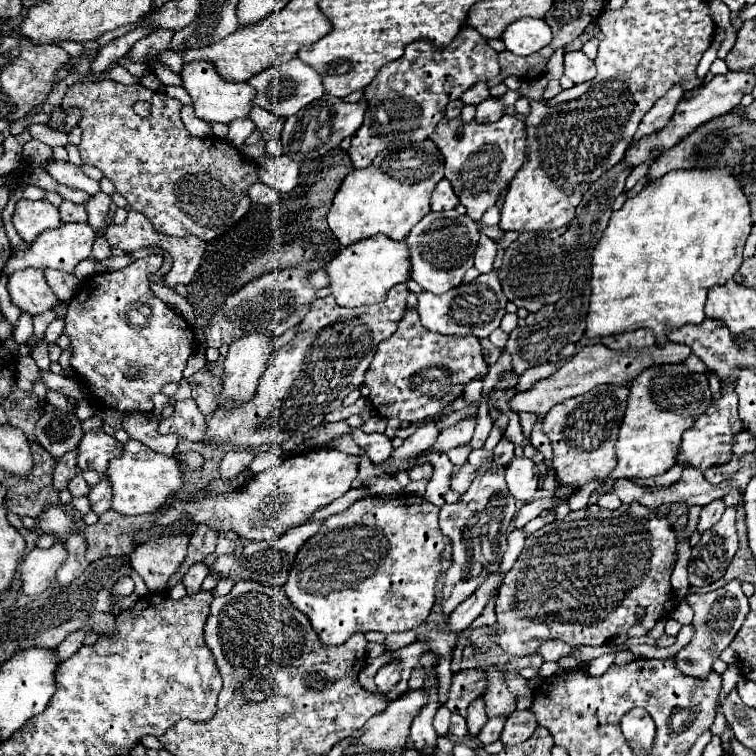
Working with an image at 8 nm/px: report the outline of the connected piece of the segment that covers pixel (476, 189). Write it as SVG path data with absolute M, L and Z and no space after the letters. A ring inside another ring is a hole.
M509 114L493 124L463 124L459 118L445 118L429 138L439 144L445 158L445 178L451 182L459 202L467 208L467 216L475 222L495 206L501 192L525 162L525 124Z

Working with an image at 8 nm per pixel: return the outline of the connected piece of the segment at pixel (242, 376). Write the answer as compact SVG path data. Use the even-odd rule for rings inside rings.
M249 332L247 336L231 342L221 370L223 392L219 396L219 404L229 400L249 400L257 390L257 382L271 358L271 352L275 352L273 338L265 332Z

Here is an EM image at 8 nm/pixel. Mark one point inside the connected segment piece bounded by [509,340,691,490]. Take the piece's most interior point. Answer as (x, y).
(596, 364)

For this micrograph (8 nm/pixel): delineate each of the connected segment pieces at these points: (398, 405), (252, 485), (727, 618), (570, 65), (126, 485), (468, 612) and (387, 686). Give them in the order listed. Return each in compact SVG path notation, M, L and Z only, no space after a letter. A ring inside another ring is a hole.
M407 308L395 334L379 344L365 372L365 386L369 386L369 400L381 416L397 416L415 424L441 412L447 402L461 396L463 386L477 374L487 374L487 364L475 336L439 336L427 332L419 322L417 310Z
M315 448L305 454L285 458L277 466L255 474L239 492L211 496L199 502L175 502L157 524L171 524L183 518L183 512L197 524L205 522L219 532L235 530L249 540L277 540L283 532L305 522L305 518L319 506L341 498L357 478L359 456L351 456L331 448Z
M731 580L731 582L727 582L725 586L721 586L721 588L713 590L713 592L707 592L707 594L689 592L685 596L687 604L695 612L695 618L693 618L695 634L693 634L693 640L685 648L681 648L677 652L677 656L675 656L677 658L677 668L683 674L695 676L695 678L705 678L711 672L713 658L717 658L719 652L729 646L729 642L733 640L737 630L743 626L743 620L745 620L745 616L749 612L749 600L743 594L741 584L743 584L741 580Z
M567 52L565 54L565 76L575 84L589 82L595 76L593 60L589 60L583 52Z
M129 440L125 444L123 456L117 460L111 460L107 478L113 486L111 508L121 514L127 514L127 516L155 512L167 500L169 494L175 494L175 492L183 490L183 486L185 486L185 472L175 456L159 454L137 440Z
M491 574L487 582L483 582L463 604L459 604L459 608L455 608L455 612L449 616L447 628L451 632L461 632L467 626L471 626L471 622L483 612L485 604L489 602L489 596L495 590L497 582L499 582L499 576L497 574Z
M387 666L381 668L375 676L375 684L377 684L377 692L389 692L397 686L397 682L401 680L401 670L397 666Z

